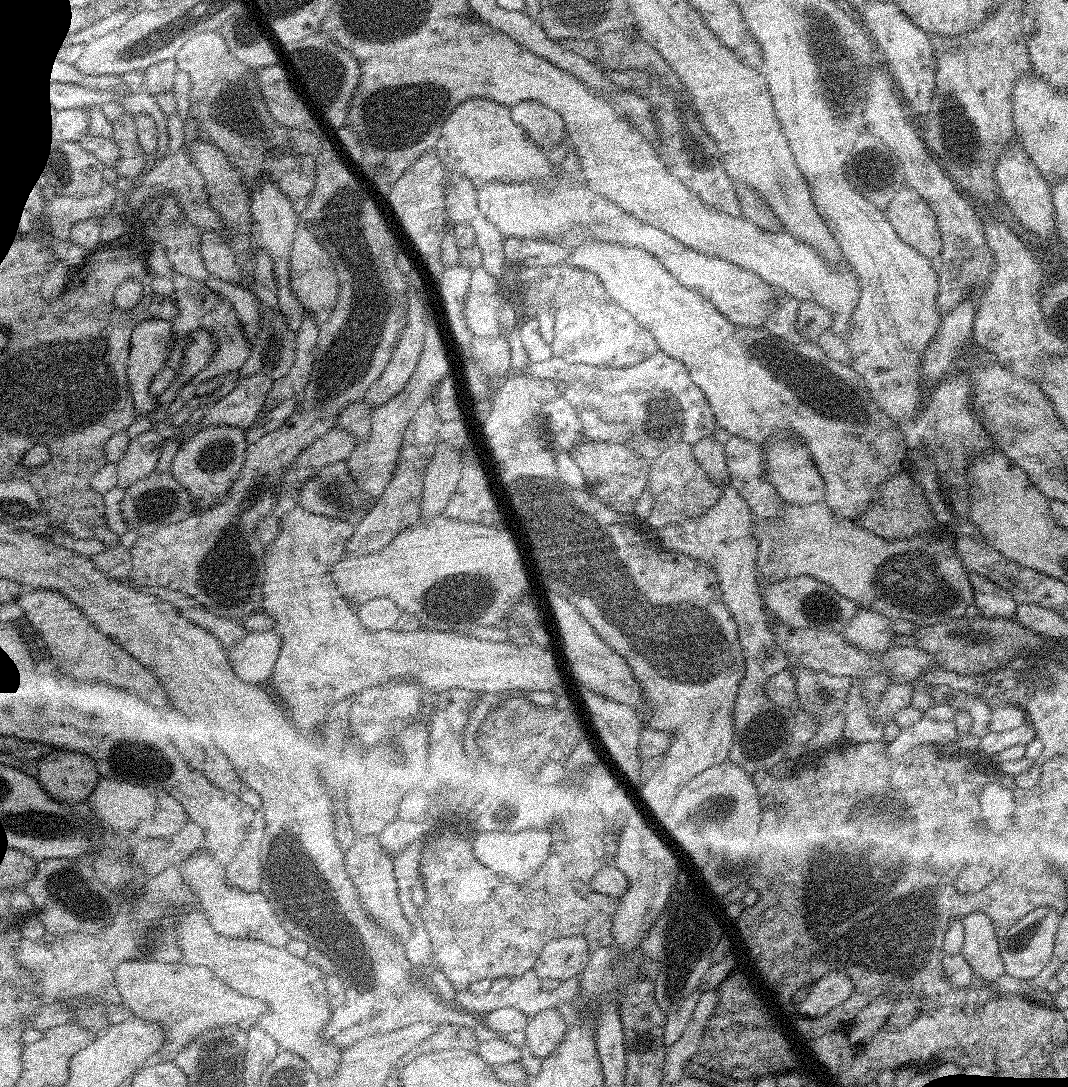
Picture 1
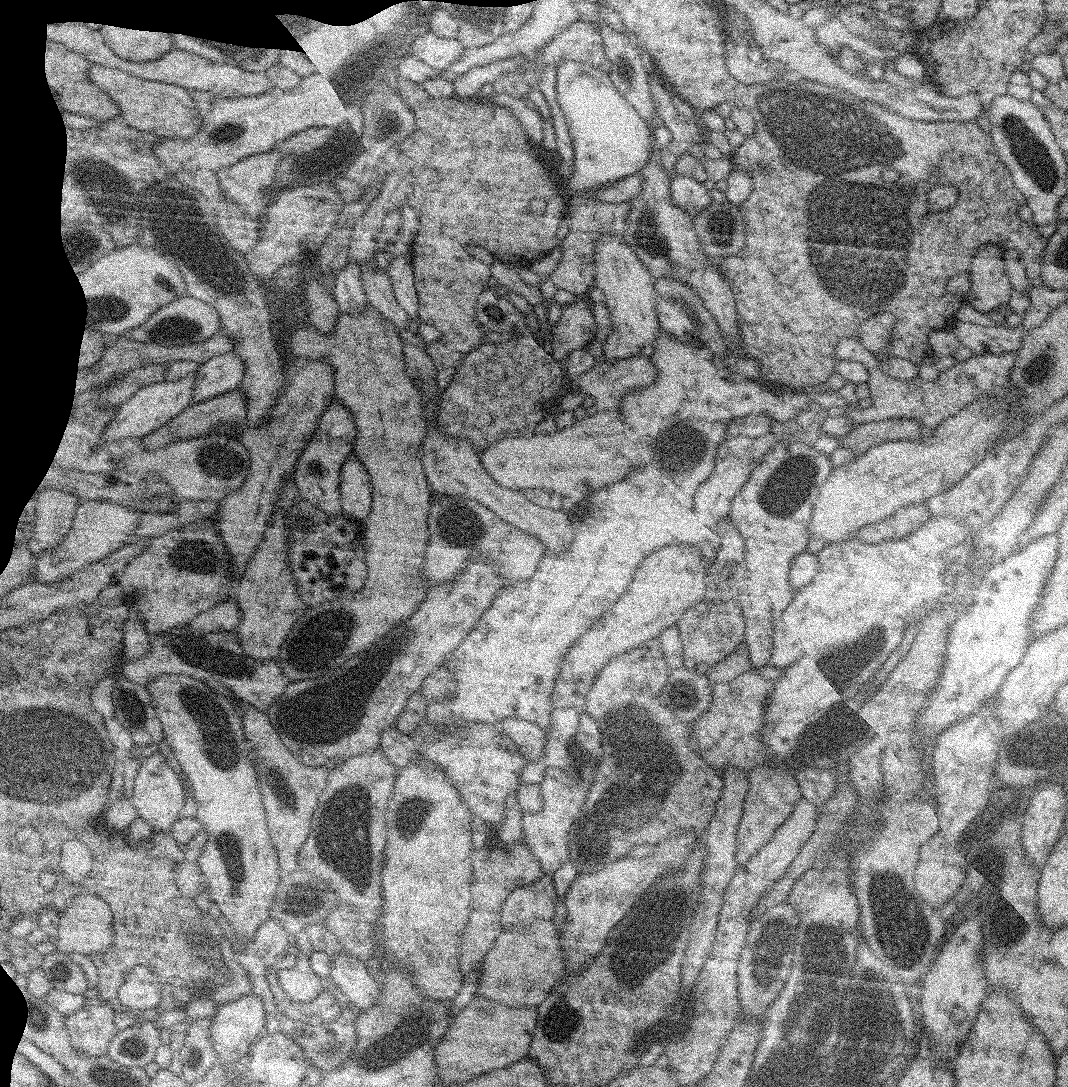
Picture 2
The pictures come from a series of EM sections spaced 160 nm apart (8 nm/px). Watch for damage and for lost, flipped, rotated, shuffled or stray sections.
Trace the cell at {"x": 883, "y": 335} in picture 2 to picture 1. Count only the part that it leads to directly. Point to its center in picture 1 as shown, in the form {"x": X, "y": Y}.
{"x": 857, "y": 727}

